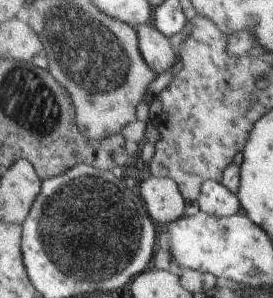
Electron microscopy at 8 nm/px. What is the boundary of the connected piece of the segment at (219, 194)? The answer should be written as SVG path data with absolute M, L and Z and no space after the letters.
M216 180L205 183L198 206L203 212L215 216L233 216L243 211L238 195Z

